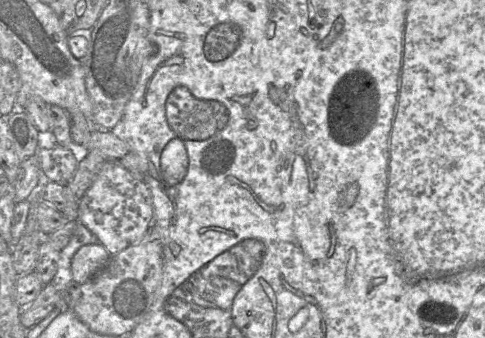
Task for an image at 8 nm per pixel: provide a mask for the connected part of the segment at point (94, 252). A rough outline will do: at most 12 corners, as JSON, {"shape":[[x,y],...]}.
{"shape":[[100,243],[82,246],[72,278],[82,284],[102,270],[111,254]]}

